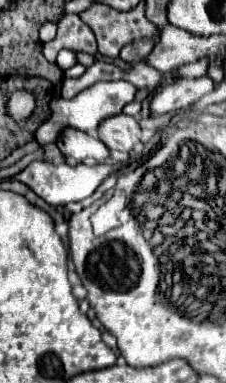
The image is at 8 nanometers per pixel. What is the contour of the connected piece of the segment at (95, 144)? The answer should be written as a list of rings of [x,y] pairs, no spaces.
[[[72,127],[64,129],[58,135],[56,145],[66,159],[76,161],[76,163],[104,163],[104,161],[108,161],[108,147],[100,139],[96,139],[88,133],[82,133],[80,129],[72,129]]]

